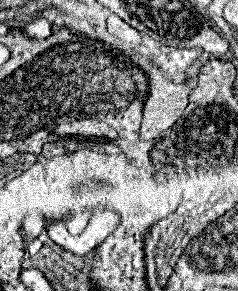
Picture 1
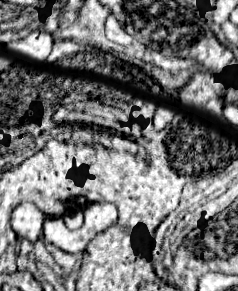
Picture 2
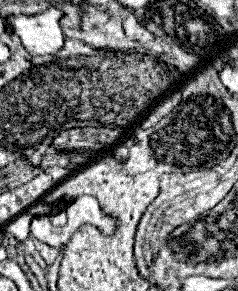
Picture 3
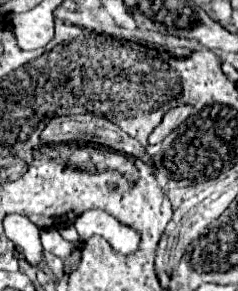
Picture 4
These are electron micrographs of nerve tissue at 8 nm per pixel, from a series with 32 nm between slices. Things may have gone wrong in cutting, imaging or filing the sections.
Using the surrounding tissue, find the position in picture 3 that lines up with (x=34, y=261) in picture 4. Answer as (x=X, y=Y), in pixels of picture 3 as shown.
(x=23, y=249)

